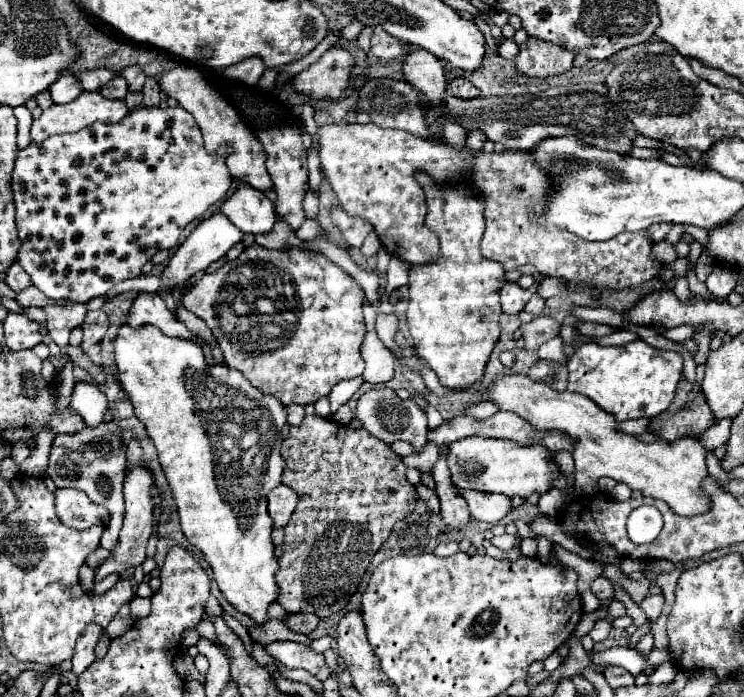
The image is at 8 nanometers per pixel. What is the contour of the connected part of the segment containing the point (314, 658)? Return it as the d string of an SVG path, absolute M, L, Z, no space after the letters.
M272 641L272 643L266 645L266 651L276 661L280 661L286 669L302 667L302 669L310 671L314 677L318 677L320 681L326 681L330 677L330 673L332 673L332 669L324 661L324 655L314 653L304 643L296 643L296 641Z

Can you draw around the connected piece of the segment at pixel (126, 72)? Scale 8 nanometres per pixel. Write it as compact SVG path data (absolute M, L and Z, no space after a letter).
M130 65L130 67L122 69L120 75L126 79L130 91L142 91L142 85L146 81L146 75L144 75L144 71L138 65Z

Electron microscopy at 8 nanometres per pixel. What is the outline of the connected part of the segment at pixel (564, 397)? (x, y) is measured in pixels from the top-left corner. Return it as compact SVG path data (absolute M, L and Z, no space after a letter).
M498 375L482 391L482 397L498 405L500 411L520 415L538 431L560 431L574 441L574 485L578 495L596 493L598 477L606 475L648 497L664 499L678 515L696 515L708 507L708 499L700 495L700 479L706 475L706 449L698 439L680 437L674 443L662 439L642 443L636 435L616 429L616 417L602 411L592 399L580 393L554 391L544 383L532 381L528 375Z

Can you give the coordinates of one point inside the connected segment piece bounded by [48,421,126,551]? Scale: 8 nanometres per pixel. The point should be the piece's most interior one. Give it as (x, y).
(93, 460)

